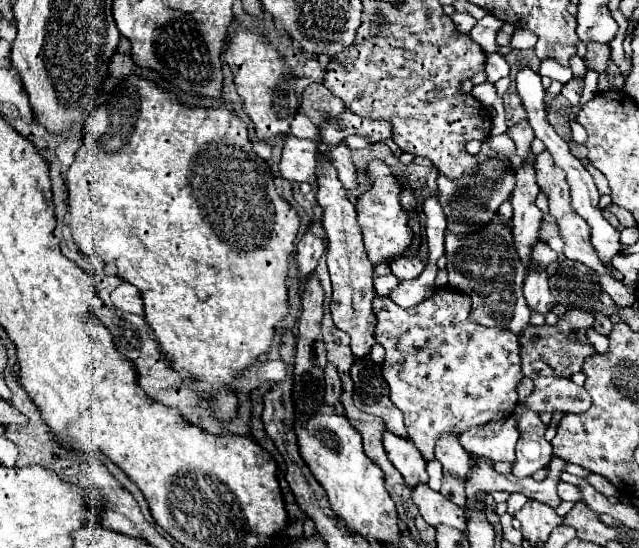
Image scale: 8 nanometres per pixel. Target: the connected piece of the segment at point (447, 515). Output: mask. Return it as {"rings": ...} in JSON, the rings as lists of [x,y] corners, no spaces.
{"rings":[[[417,484],[417,488],[411,490],[411,498],[419,508],[419,514],[425,518],[427,524],[439,526],[447,524],[457,530],[465,530],[465,512],[461,506],[453,504],[447,496],[441,492],[431,490],[427,484]]]}

